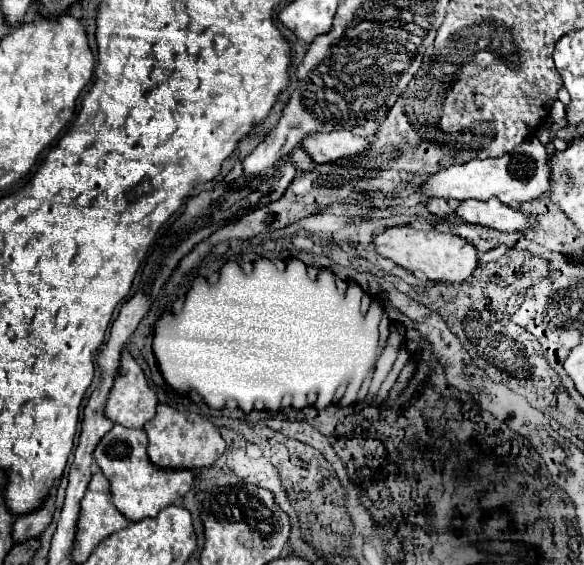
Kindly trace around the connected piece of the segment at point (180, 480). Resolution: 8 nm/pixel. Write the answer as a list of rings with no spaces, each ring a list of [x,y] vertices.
[[[114,425],[94,449],[94,459],[110,483],[112,505],[134,523],[146,517],[156,517],[168,505],[178,503],[194,483],[194,475],[188,469],[160,469],[152,465],[146,455],[146,445],[148,441],[144,429]]]

